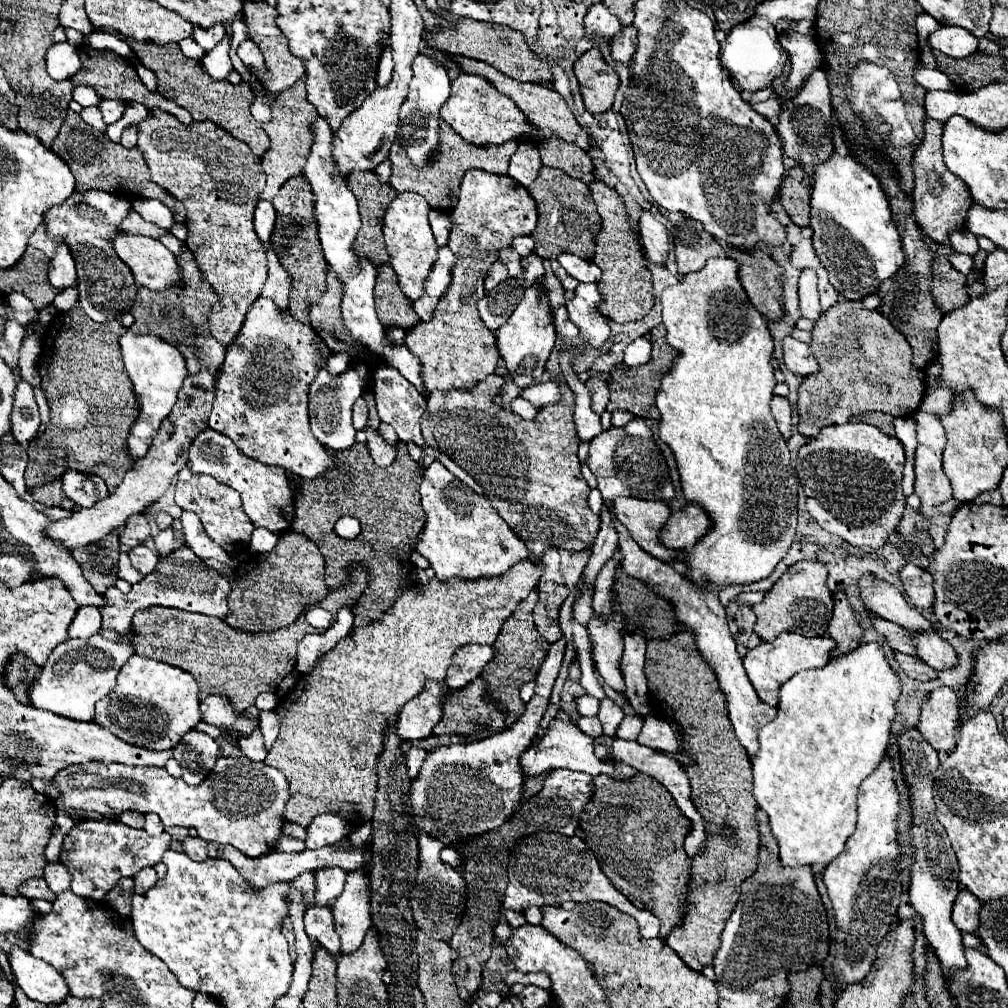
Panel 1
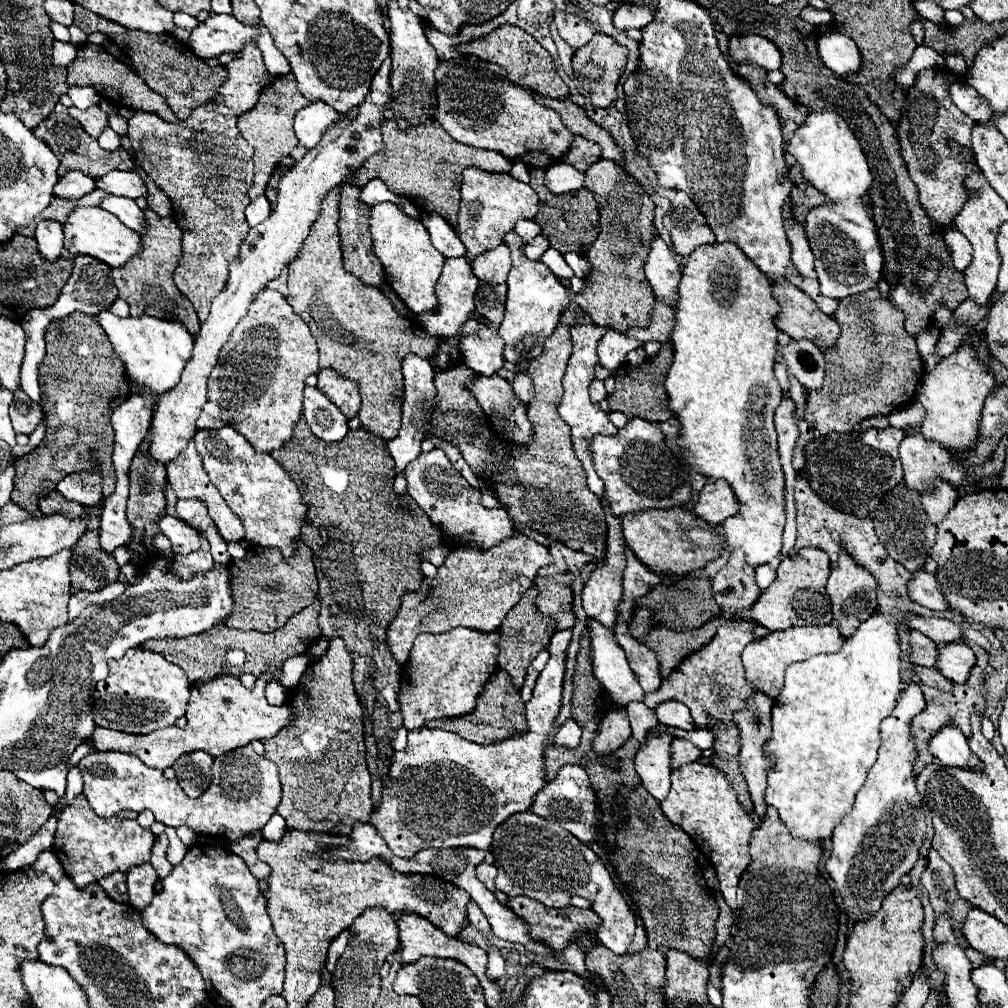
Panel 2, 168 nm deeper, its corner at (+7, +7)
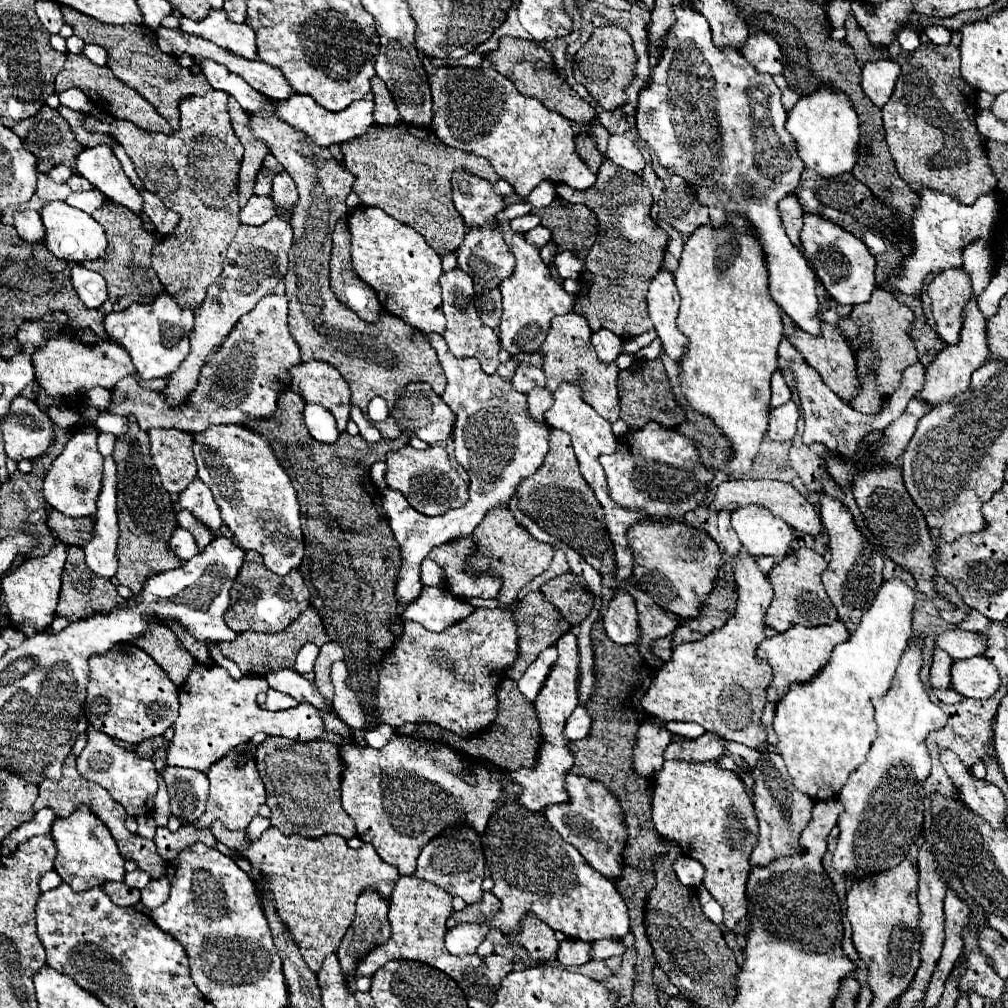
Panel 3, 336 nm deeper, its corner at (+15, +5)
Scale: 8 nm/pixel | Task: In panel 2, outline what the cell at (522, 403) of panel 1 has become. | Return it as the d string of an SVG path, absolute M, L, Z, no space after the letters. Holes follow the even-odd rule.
M525 372L517 374L517 378L513 380L513 390L515 390L515 394L519 396L519 400L521 400L523 404L529 404L529 400L535 396L533 382L531 382L529 374L525 374Z

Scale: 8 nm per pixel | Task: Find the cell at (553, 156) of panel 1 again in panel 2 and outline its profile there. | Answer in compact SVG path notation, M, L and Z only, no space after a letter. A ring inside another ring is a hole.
M575 136L573 144L571 144L571 150L563 156L563 162L575 166L579 172L585 172L599 158L601 158L599 144L593 144L591 140L585 140L583 136Z

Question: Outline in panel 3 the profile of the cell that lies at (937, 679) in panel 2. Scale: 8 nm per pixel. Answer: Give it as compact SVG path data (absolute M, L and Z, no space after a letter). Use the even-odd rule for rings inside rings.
M933 688L933 694L945 702L945 704L953 704L953 702L961 702L961 694L957 694L953 688Z

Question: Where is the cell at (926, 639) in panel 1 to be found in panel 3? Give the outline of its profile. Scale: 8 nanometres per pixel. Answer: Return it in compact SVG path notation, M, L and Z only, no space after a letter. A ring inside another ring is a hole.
M973 656L965 660L953 660L951 688L967 698L989 698L999 688L999 674L995 666L983 658Z

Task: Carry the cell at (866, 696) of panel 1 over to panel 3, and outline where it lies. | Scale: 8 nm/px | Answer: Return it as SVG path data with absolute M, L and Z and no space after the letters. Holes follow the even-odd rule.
M883 582L851 638L833 648L827 664L809 682L793 682L777 702L773 730L779 738L779 754L787 764L793 786L813 802L837 798L851 772L867 760L877 734L871 700L883 698L891 688L895 668L913 632L913 602L915 592L905 582Z

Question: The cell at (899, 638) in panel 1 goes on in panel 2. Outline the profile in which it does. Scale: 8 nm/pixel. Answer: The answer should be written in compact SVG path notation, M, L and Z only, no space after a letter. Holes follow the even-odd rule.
M911 630L909 636L909 646L911 646L911 660L917 666L925 666L925 668L935 668L937 662L937 644L933 640L929 640L927 636L923 636L917 630Z

